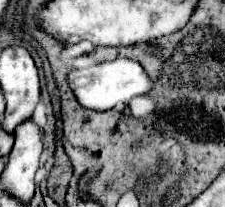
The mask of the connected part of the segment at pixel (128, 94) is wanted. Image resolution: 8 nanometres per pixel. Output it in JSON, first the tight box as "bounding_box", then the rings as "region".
{"bounding_box":[68,57,152,111],"region":[[[118,57],[114,61],[104,61],[100,65],[68,71],[68,85],[70,85],[76,101],[84,109],[92,109],[92,111],[108,111],[108,109],[116,109],[116,107],[122,109],[128,105],[128,101],[132,97],[146,95],[152,89],[152,81],[148,79],[148,75],[144,75],[144,69],[140,67],[140,63],[136,63],[132,59],[122,59],[122,57]]]}

